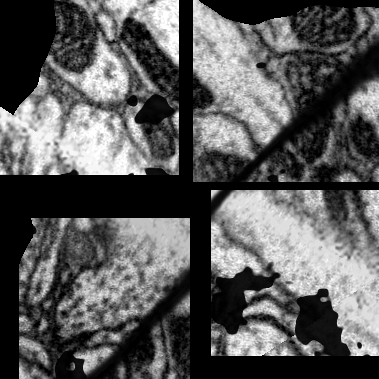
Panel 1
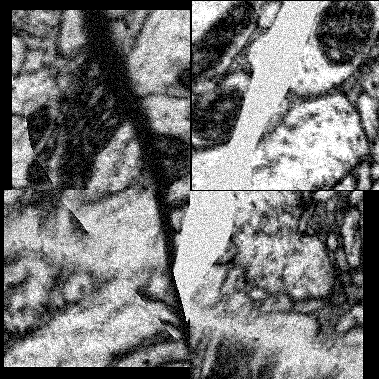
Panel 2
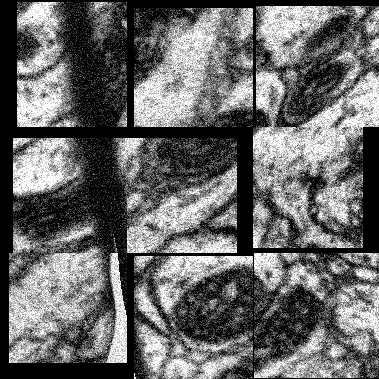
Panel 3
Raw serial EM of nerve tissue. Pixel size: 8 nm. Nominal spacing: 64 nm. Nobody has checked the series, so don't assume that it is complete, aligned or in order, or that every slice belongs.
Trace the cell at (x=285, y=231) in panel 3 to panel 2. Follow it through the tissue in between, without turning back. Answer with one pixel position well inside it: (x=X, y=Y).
(x=235, y=283)

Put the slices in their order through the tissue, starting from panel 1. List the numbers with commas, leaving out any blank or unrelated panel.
1, 2, 3

